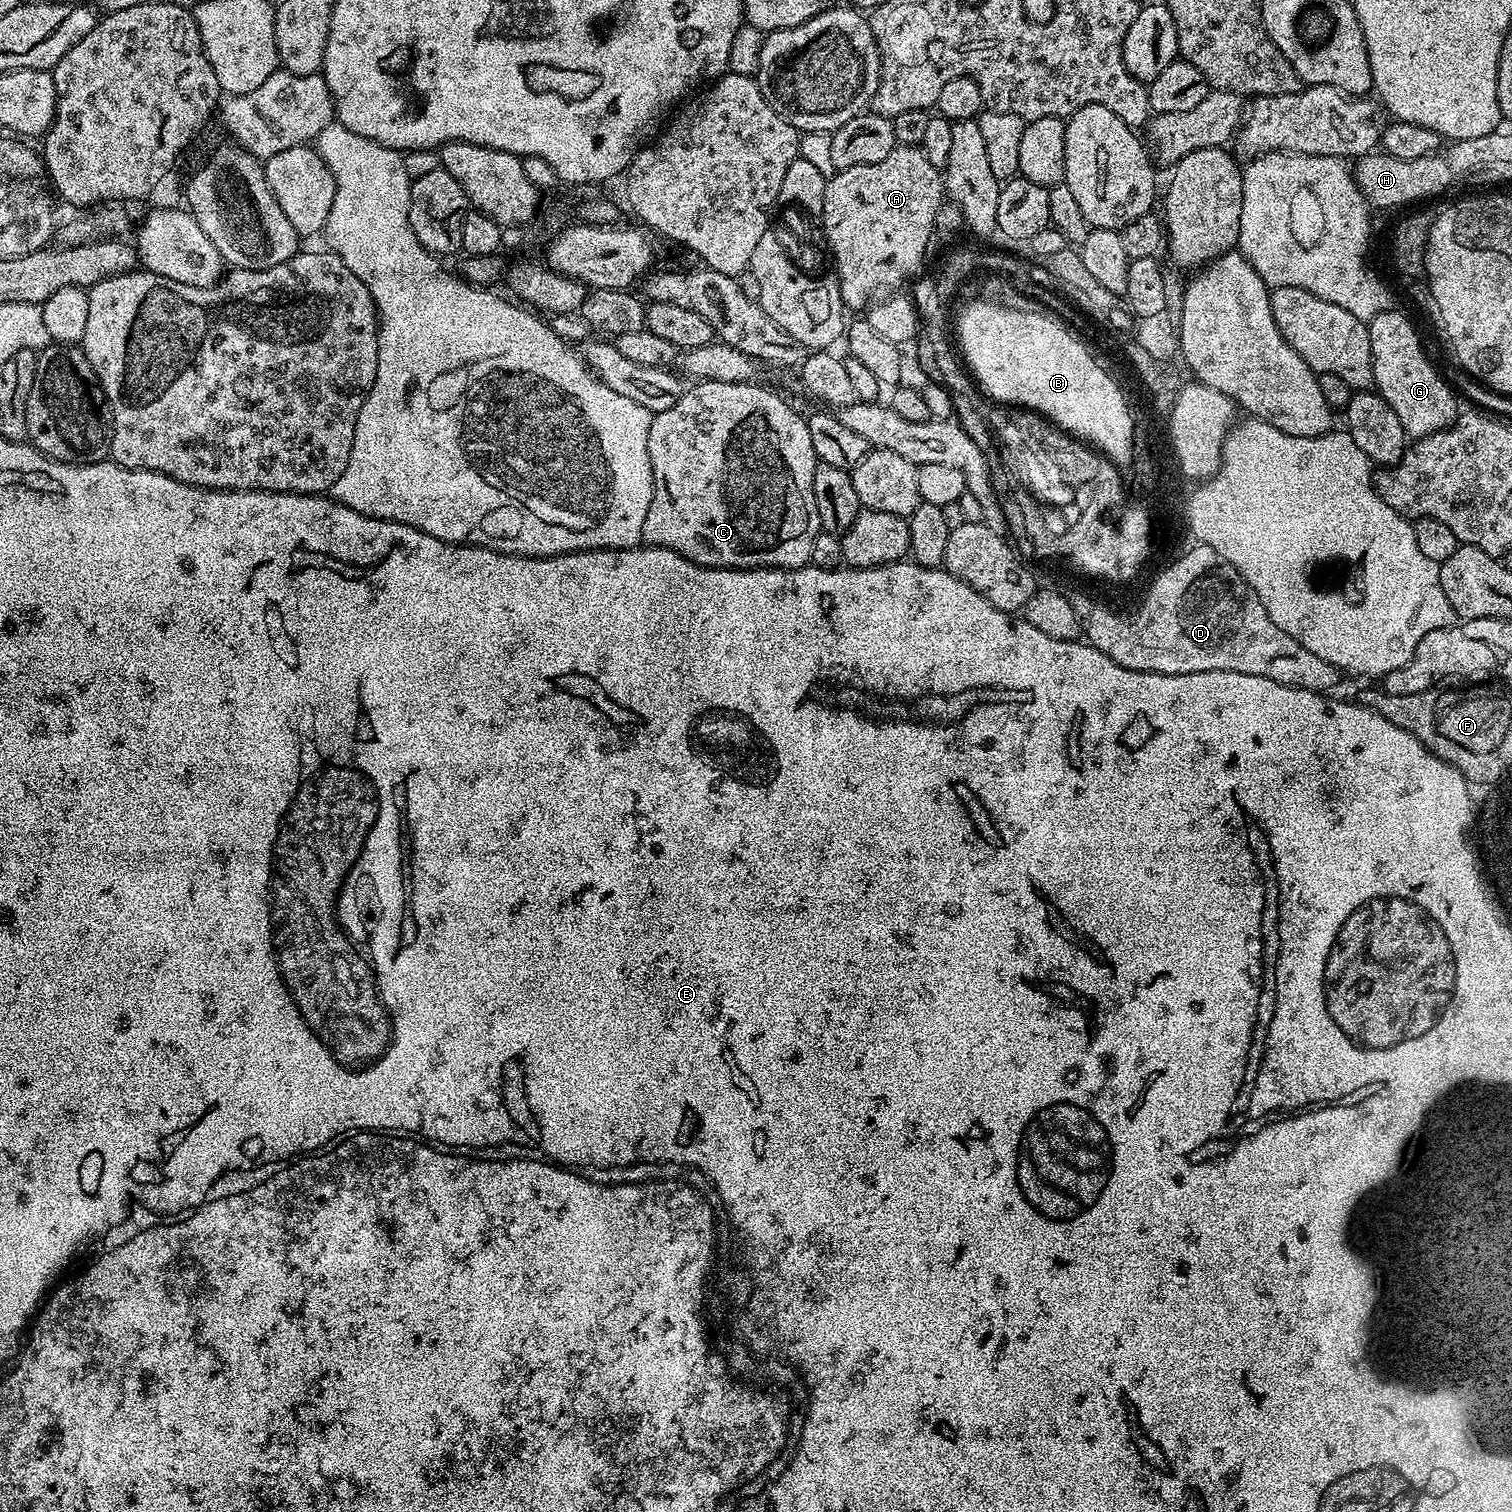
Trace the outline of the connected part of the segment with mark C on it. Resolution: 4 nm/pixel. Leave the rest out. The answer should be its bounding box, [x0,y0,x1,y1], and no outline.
[642,380,822,568]

